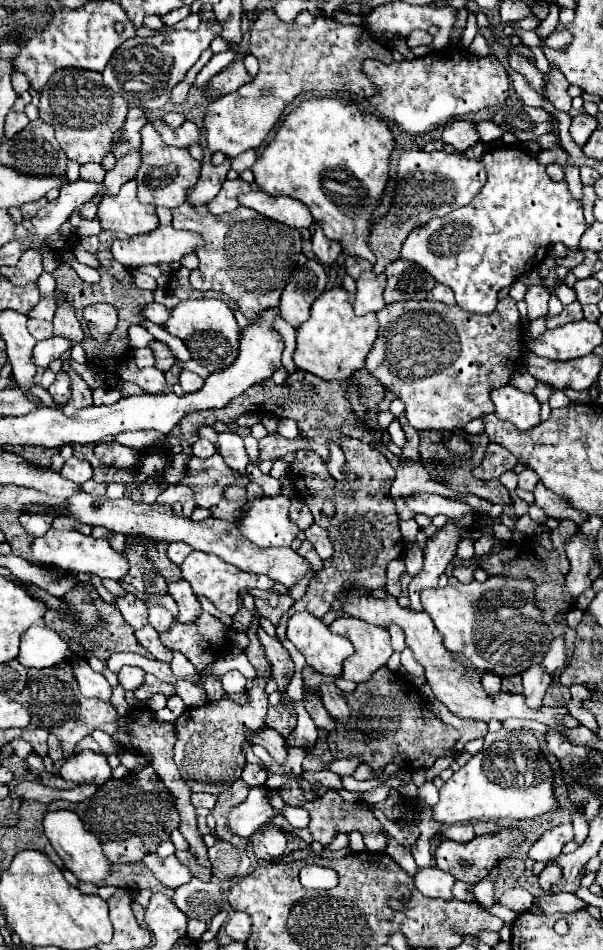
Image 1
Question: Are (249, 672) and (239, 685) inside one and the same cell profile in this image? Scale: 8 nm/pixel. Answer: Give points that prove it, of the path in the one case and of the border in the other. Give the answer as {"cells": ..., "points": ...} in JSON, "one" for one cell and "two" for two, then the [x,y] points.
{"cells":"two","points":[[219,679],[220,676],[225,675],[225,673],[228,673],[232,670],[237,670],[240,671],[246,677],[247,680]]}

